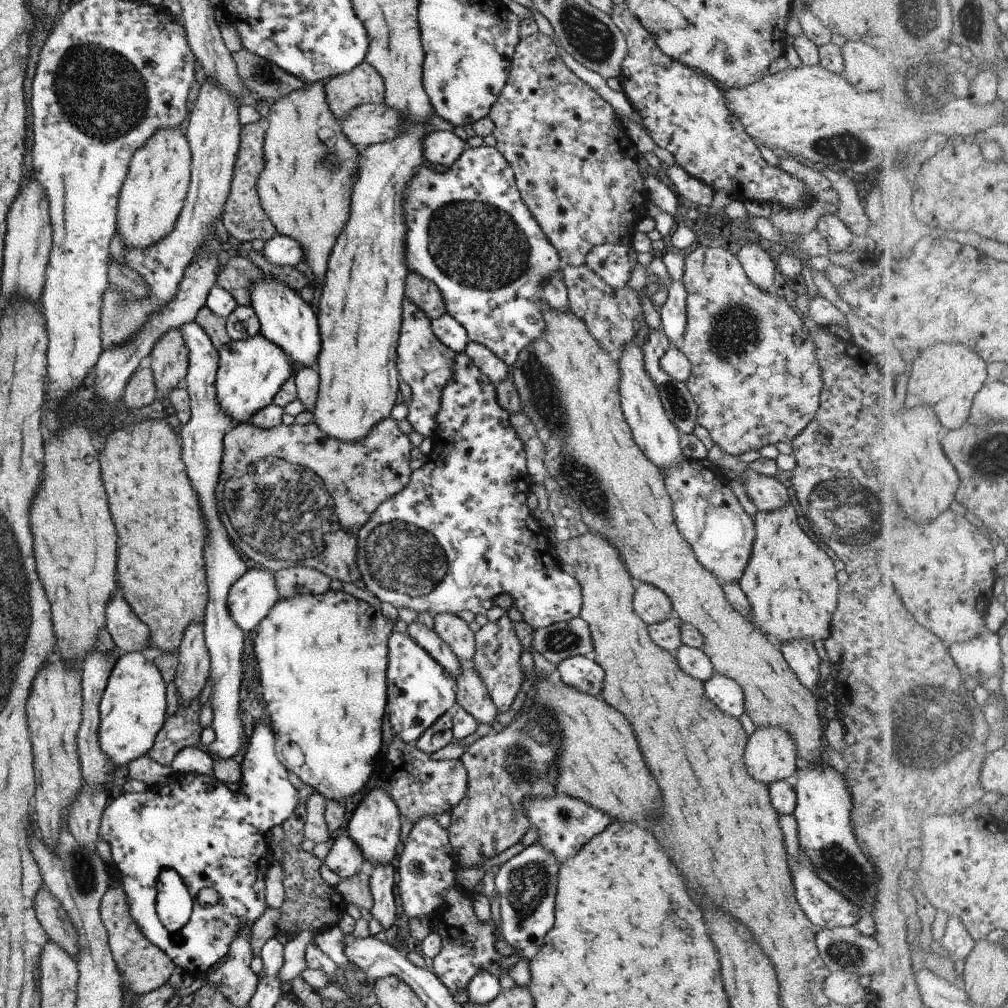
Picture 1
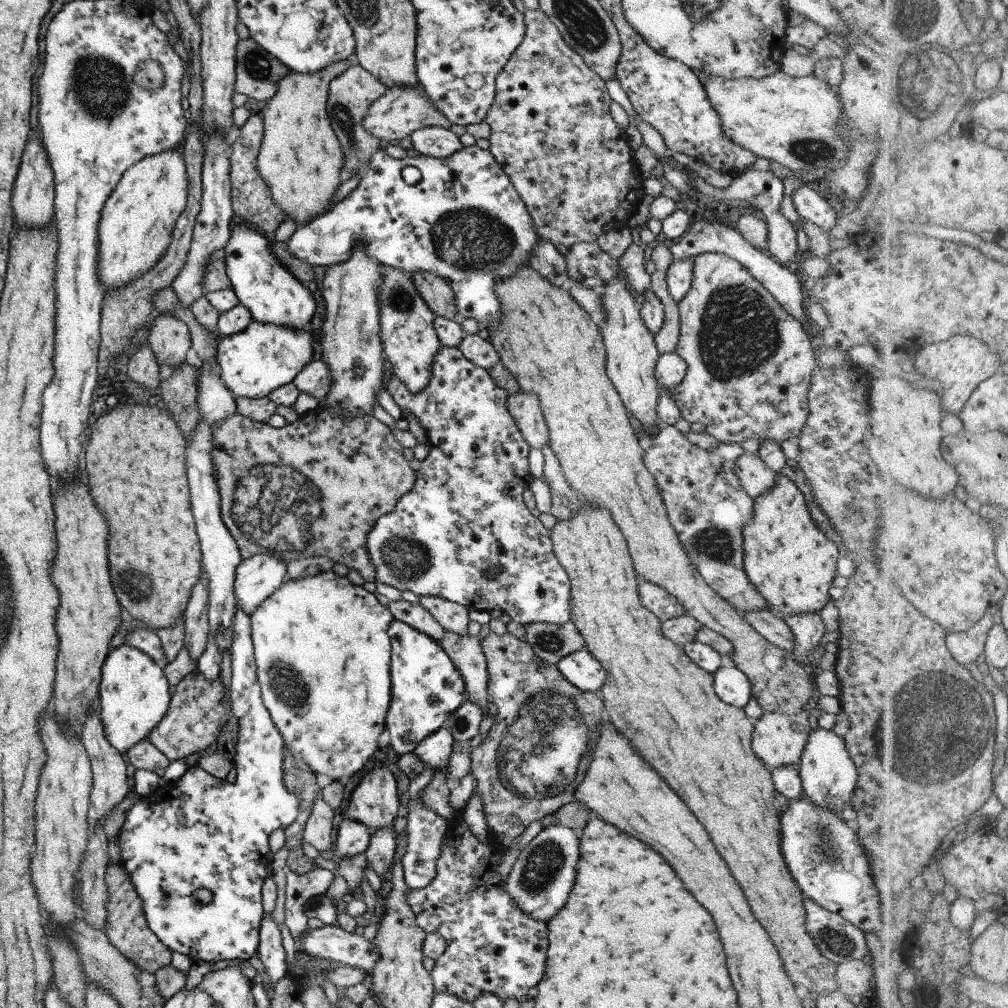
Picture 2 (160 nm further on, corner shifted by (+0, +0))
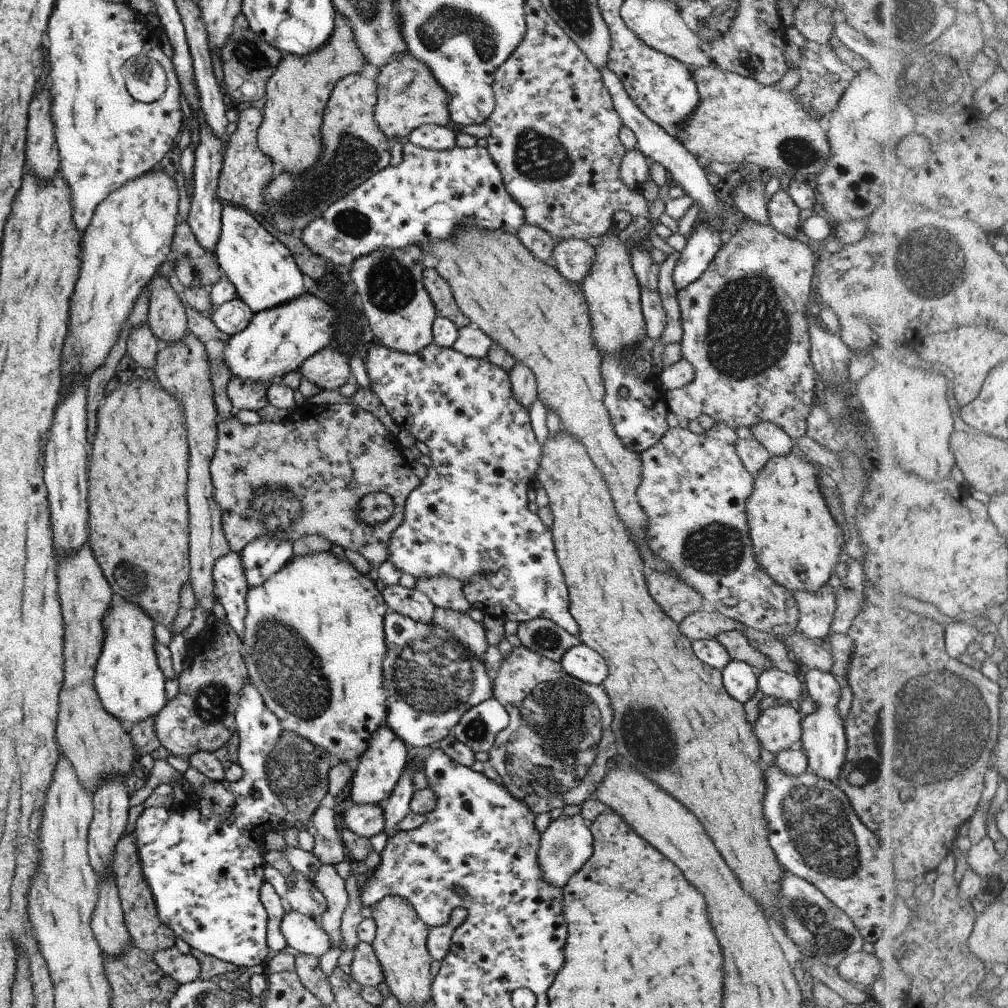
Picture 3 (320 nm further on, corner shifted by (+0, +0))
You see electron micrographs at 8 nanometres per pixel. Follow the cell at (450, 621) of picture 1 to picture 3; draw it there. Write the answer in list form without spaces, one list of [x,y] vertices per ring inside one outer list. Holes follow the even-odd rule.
[[[447,576],[419,578],[414,588],[427,597],[434,608],[455,610],[461,614],[467,614],[469,610],[470,606],[463,598],[462,586],[455,578],[447,578]]]

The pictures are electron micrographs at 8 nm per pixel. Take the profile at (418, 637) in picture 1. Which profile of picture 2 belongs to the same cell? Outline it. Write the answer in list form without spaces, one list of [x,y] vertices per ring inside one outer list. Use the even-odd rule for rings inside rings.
[[[404,599],[388,600],[386,607],[392,614],[393,620],[404,622],[407,626],[411,626],[412,629],[418,630],[420,633],[425,633],[440,644],[444,630],[420,603],[413,604]]]

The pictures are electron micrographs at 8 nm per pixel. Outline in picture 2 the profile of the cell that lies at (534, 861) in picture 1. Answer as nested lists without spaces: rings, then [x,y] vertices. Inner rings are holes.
[[[556,824],[542,828],[522,848],[504,880],[504,889],[525,914],[547,923],[564,905],[576,875],[580,843],[578,840],[578,832],[568,826]]]

